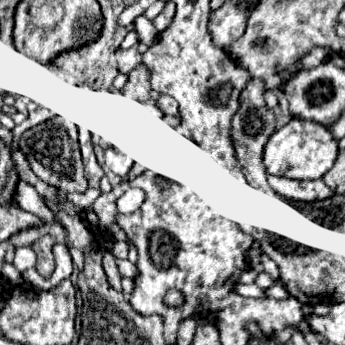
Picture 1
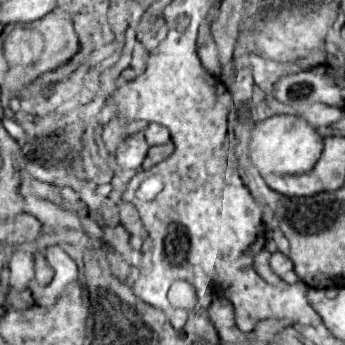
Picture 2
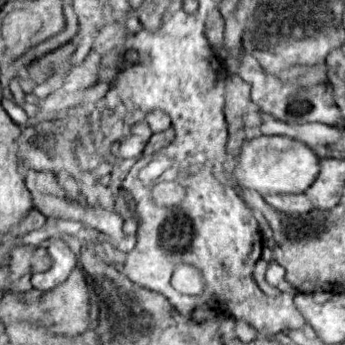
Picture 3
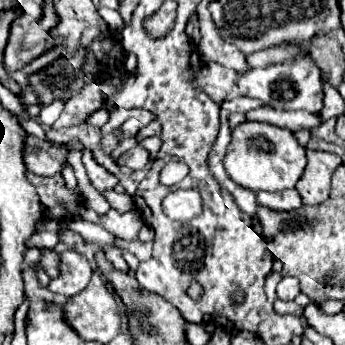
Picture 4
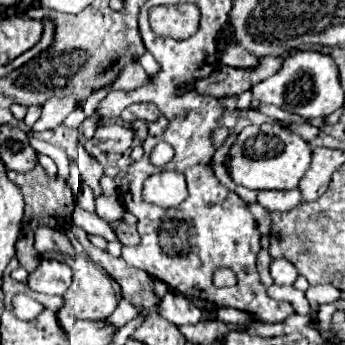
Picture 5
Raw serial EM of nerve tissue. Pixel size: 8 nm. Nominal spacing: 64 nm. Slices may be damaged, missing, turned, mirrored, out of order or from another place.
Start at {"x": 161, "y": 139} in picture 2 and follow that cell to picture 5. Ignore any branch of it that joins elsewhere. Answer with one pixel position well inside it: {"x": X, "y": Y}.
{"x": 148, "y": 112}

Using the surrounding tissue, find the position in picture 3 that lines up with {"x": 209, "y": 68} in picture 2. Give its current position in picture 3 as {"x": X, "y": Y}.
{"x": 216, "y": 51}

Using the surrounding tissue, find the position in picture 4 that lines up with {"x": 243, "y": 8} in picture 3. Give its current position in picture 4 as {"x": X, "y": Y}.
{"x": 220, "y": 0}

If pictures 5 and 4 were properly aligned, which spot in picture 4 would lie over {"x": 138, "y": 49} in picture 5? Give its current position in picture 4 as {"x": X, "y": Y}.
{"x": 124, "y": 55}

